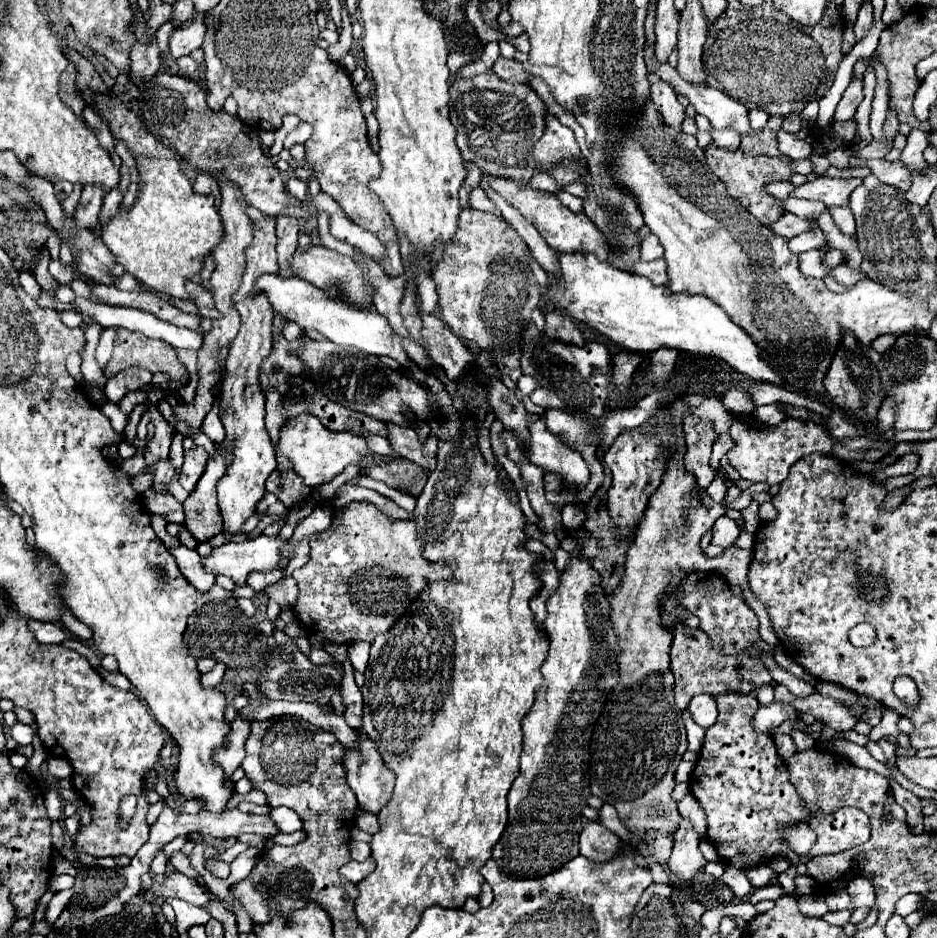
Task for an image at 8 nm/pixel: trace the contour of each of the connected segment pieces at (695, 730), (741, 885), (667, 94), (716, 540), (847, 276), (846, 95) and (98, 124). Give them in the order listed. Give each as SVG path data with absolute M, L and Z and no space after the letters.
M685 710L683 712L683 720L685 720L685 730L687 730L687 740L689 740L689 750L693 752L699 752L701 750L701 744L703 744L703 736L705 736L705 730L695 724L695 720L691 718L691 714Z
M725 866L725 872L723 872L723 876L721 876L721 882L723 884L727 884L733 892L735 892L735 896L739 896L739 898L743 898L745 894L749 894L751 892L751 884L749 884L749 880L747 880L747 876L745 876L745 870L741 870L741 868L735 868L735 866Z
M657 82L651 86L651 100L659 110L659 116L665 126L671 126L675 130L681 130L681 124L685 120L685 108L679 104L677 94L673 88L665 82Z
M721 516L717 522L715 522L715 526L713 526L713 544L717 544L717 546L721 546L721 548L729 548L729 546L733 546L733 542L737 540L737 536L739 536L739 526L735 524L735 520L731 520L731 518L727 518L727 516Z
M841 264L837 268L831 268L827 272L827 276L831 276L833 280L837 280L839 284L845 284L845 286L853 286L857 280L863 280L865 278L863 272L853 272L847 264Z
M851 80L849 88L843 92L843 98L841 98L841 102L835 110L833 120L837 120L837 122L851 120L855 116L855 110L857 110L861 100L863 100L863 82L861 80Z
M89 106L83 110L83 116L85 116L87 126L95 132L99 144L101 144L105 150L113 150L113 148L115 148L115 142L113 142L113 136L111 136L111 132L109 132L107 122L101 120L101 118L99 118L99 116L89 108Z

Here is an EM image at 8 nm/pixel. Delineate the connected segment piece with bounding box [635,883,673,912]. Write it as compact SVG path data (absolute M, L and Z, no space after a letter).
M651 884L647 890L642 894L640 900L638 901L638 904L636 906L635 912L637 910L641 910L643 906L646 906L649 902L649 900L655 896L659 895L664 898L670 898L672 896L672 888L670 886L664 885L664 884Z

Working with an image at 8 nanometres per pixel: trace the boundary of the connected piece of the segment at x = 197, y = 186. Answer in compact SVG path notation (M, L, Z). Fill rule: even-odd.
M199 172L197 174L197 180L193 184L193 190L199 192L199 194L211 194L215 196L215 200L219 202L221 200L221 192L219 192L219 184L213 176L209 176L207 172Z

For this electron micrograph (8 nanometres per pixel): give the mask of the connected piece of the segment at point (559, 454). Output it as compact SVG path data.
M535 420L531 426L531 440L527 448L519 448L519 442L513 434L507 432L507 450L509 458L513 462L519 462L519 458L529 458L537 466L549 472L563 474L567 484L577 484L577 488L583 488L589 480L589 468L583 460L583 456L577 450L571 450L559 442L555 434L551 434L543 420Z

